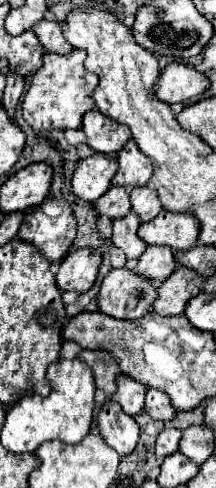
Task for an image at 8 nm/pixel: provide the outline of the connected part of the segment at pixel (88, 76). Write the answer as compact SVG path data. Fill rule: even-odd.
M72 49L68 55L46 53L42 67L34 73L30 89L22 101L22 115L26 123L36 131L50 129L78 129L82 125L82 115L88 109L94 109L92 91L98 85L96 73L86 71L84 67L84 49Z

